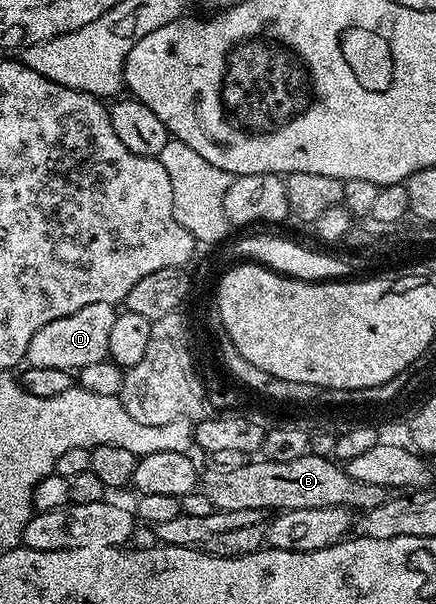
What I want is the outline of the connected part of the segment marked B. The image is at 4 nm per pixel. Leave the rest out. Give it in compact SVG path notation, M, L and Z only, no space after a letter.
M307 454L294 461L270 461L261 458L260 463L244 461L241 467L229 471L207 471L202 475L202 490L217 509L254 509L261 513L279 513L294 509L322 509L323 507L346 507L363 513L390 501L394 497L391 487L366 485L366 481L354 481L339 462L331 458Z

